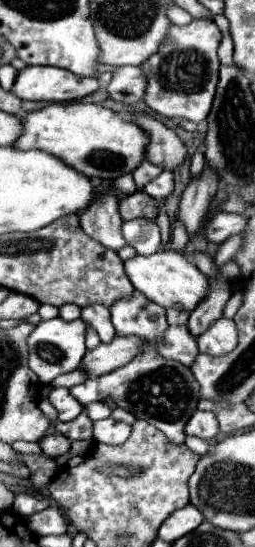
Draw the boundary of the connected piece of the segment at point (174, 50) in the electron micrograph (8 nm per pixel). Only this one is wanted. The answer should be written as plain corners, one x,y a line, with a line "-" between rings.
195,19
185,27
171,25
169,37
163,41
159,53
155,53
143,65
149,81
143,97
145,103
167,119
187,119
193,122
205,120
211,111
219,79
219,41
221,33
213,21

